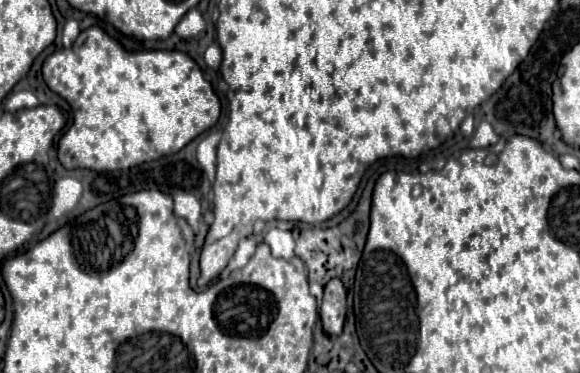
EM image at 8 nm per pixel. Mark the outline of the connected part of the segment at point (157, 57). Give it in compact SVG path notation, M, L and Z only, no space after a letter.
M98 26L82 30L70 50L48 56L42 76L74 112L72 126L58 142L58 160L68 170L126 170L176 154L220 118L220 100L188 54L126 52Z

